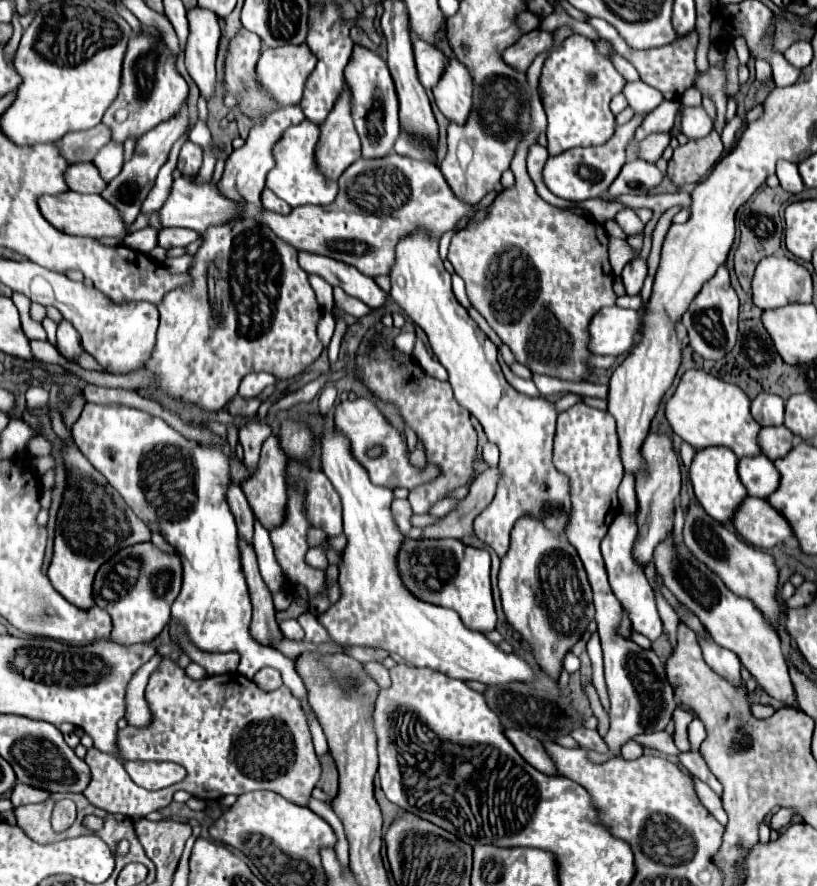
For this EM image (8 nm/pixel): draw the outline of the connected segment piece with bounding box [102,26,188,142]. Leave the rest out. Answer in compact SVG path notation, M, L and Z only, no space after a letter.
M142 26L142 32L138 32L128 42L128 52L122 68L120 94L106 110L102 122L112 128L112 140L116 142L124 142L130 136L140 138L140 134L172 118L180 110L180 104L186 100L186 96L188 96L188 84L178 72L176 56L166 46L156 28Z

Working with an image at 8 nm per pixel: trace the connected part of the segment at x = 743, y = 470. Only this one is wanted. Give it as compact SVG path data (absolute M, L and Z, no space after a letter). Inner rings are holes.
M764 454L754 458L742 458L738 462L738 474L748 494L756 498L768 498L780 484L780 476L774 462L768 460Z

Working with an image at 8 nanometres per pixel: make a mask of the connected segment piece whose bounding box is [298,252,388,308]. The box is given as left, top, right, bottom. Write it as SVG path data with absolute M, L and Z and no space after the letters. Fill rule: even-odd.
M298 252L298 264L308 274L318 274L332 286L342 286L346 294L362 300L370 308L382 308L388 300L388 294L366 274L350 264L342 264L334 258L316 256L310 252Z

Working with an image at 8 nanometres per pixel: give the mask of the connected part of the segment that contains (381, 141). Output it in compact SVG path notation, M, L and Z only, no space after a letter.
M356 44L344 76L346 82L350 84L352 98L354 98L352 116L362 140L362 158L372 160L372 158L384 158L392 154L394 142L400 134L400 122L398 122L398 98L386 62L376 52L370 52L368 48Z

